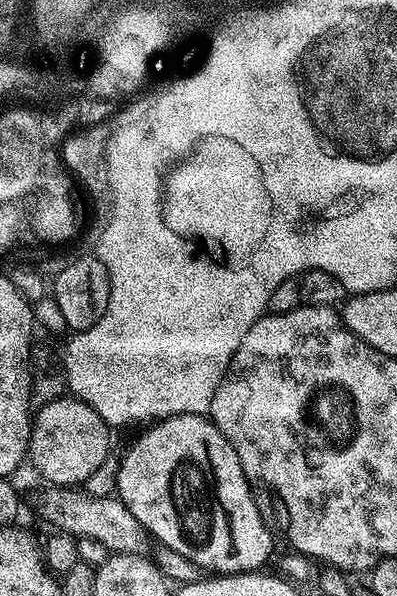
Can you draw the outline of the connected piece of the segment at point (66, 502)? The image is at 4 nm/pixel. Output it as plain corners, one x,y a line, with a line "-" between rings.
44,486
36,496
36,512
53,529
69,532
70,535
84,540
97,540
109,553
141,551
140,542
146,538
140,523
130,514
115,495
92,496
89,492
77,490
72,486

